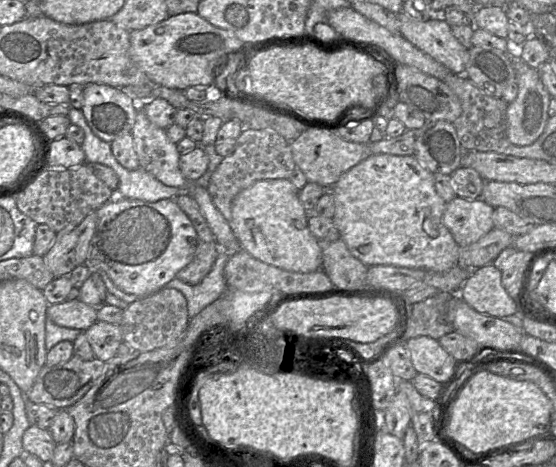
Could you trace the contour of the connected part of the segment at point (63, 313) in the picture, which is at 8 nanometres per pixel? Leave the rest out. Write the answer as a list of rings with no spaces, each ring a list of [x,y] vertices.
[[[79,299],[65,300],[49,305],[47,317],[59,326],[86,331],[97,321],[97,308]]]

